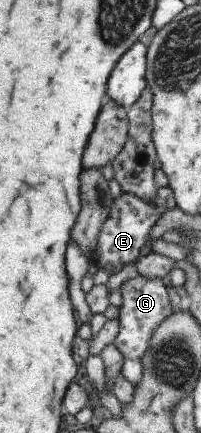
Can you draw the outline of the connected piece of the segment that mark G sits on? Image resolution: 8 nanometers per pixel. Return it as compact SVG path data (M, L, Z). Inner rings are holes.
M139 274L135 279L124 282L120 286L120 290L123 295L119 317L121 331L114 344L124 355L123 375L135 385L142 382L143 374L145 374L143 361L145 361L146 353L150 350L155 331L174 311L173 305L169 301L167 287L163 285L161 279L150 280Z

